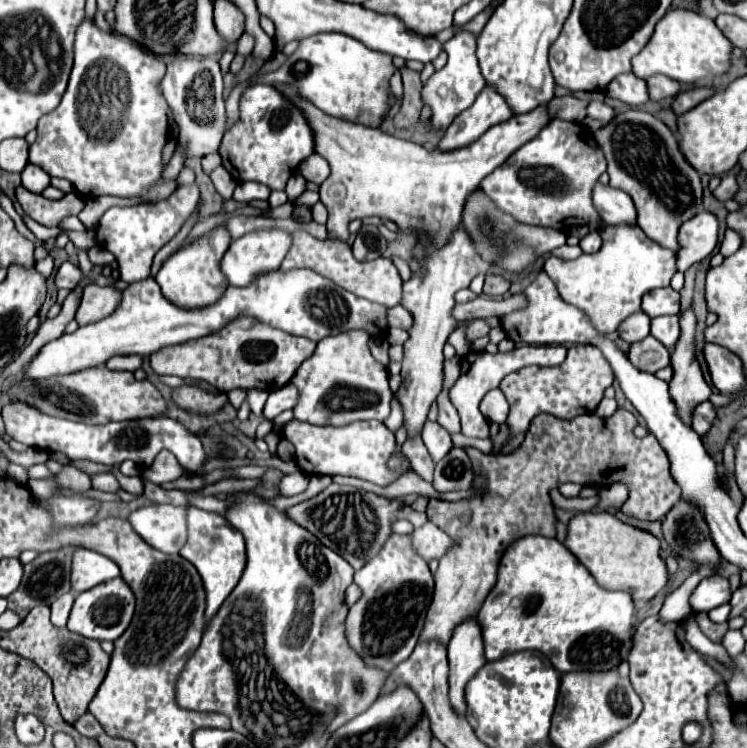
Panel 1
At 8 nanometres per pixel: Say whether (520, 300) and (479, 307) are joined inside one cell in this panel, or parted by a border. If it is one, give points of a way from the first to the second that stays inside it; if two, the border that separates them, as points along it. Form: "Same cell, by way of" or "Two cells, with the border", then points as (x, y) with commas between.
Same cell, by way of (500, 306)

